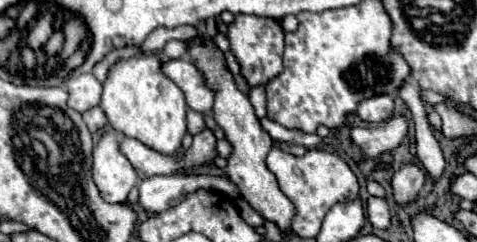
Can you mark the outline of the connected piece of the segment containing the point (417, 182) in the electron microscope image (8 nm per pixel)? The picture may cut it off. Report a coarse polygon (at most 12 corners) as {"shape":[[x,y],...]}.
{"shape":[[417,162],[395,172],[395,200],[407,204],[425,184],[425,170]]}

